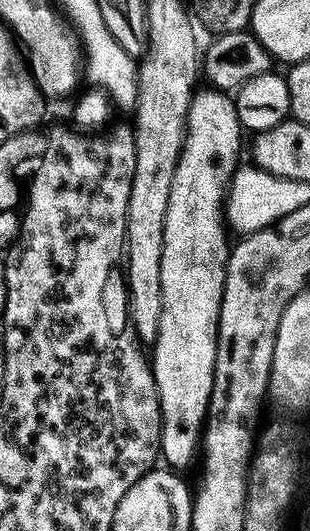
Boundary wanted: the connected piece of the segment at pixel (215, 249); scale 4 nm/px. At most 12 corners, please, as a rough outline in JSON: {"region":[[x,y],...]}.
{"region":[[233,96],[186,111],[160,255],[160,453],[195,460],[226,282]]}

